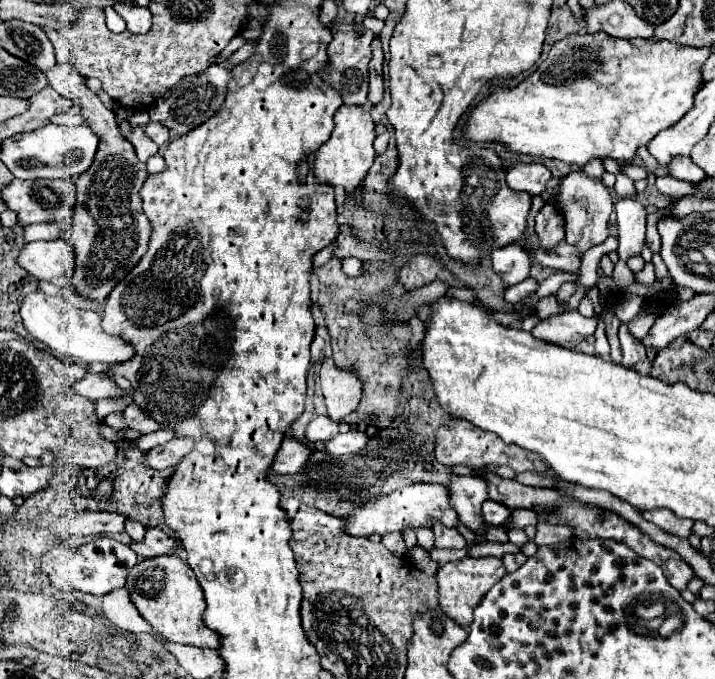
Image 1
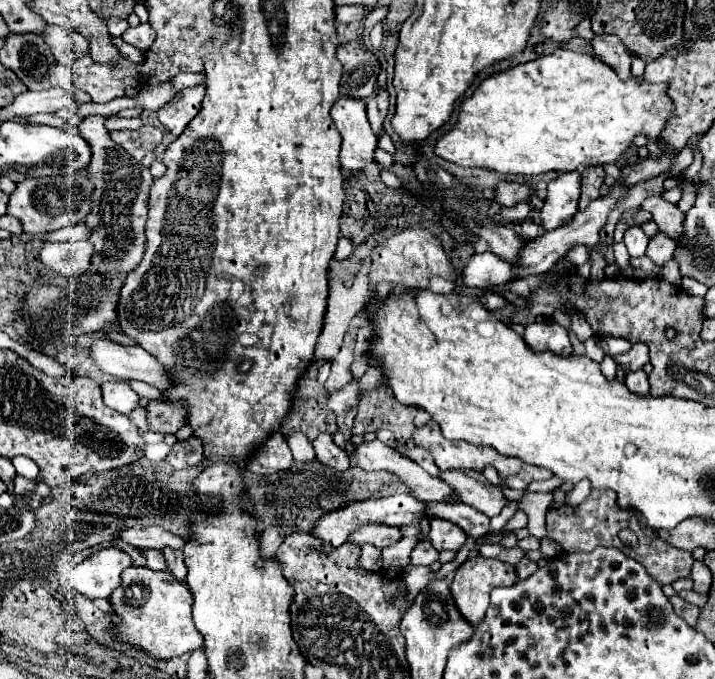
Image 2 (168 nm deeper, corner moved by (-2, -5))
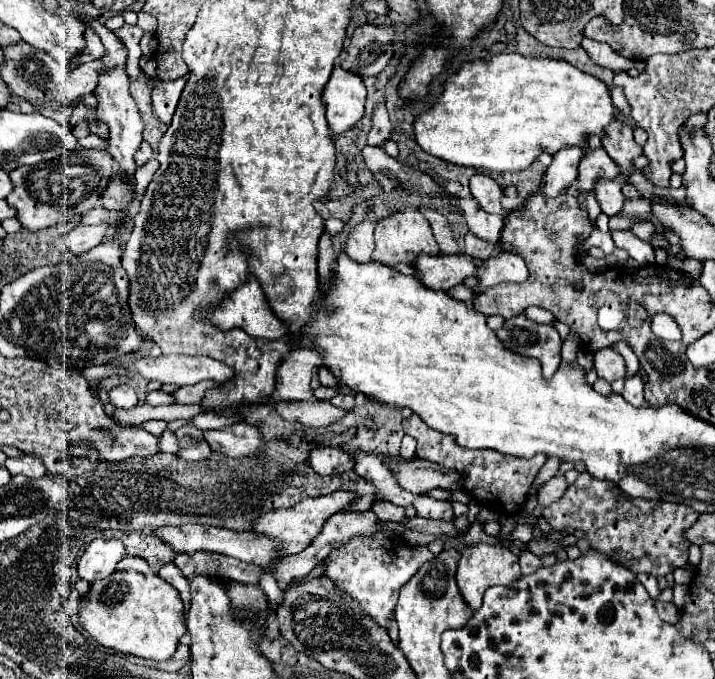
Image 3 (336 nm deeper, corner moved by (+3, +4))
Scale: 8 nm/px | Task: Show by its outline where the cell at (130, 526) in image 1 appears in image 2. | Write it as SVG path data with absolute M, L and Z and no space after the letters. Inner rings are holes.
M143 549L143 553L145 553L145 559L147 559L147 565L151 567L151 569L157 569L157 571L169 571L167 569L167 563L165 563L165 557L163 557L163 553L161 551L151 551L151 549Z

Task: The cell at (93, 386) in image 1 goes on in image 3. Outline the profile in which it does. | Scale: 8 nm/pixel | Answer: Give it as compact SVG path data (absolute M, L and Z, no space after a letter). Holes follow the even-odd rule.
M128 384L114 386L114 388L108 392L108 398L110 398L112 406L116 406L116 408L132 408L132 406L136 406L136 402L138 402L138 396L136 396L134 388L130 388Z

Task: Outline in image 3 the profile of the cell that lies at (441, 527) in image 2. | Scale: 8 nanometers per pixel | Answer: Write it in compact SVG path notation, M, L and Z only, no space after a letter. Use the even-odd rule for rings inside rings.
M418 496L416 502L414 502L414 508L416 508L418 516L422 516L422 518L446 520L446 522L452 522L454 520L452 506L446 500L432 500L432 498Z

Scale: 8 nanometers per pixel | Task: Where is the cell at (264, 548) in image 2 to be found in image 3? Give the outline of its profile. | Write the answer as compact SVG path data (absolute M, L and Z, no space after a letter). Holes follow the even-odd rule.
M264 572L261 575L259 585L267 595L268 599L277 607L283 602L283 592L278 587L274 577Z

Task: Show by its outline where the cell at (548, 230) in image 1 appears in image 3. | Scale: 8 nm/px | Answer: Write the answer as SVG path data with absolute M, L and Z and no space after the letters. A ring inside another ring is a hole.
M562 148L560 152L554 154L552 164L546 168L544 182L542 182L544 196L550 196L550 198L560 196L572 186L572 182L576 180L578 162L582 154L584 154L582 148Z

